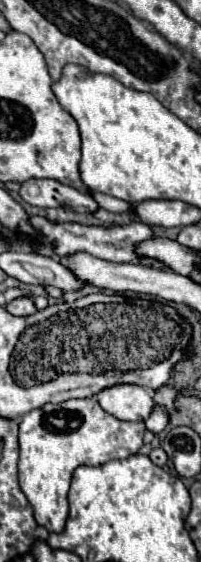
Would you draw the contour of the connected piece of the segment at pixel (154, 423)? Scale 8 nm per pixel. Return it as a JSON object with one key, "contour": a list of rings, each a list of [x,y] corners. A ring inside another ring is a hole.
{"contour":[[[155,405],[151,415],[145,419],[145,427],[149,431],[153,431],[153,433],[161,433],[169,425],[169,419],[171,419],[169,411],[165,407],[161,407],[161,405]]]}

